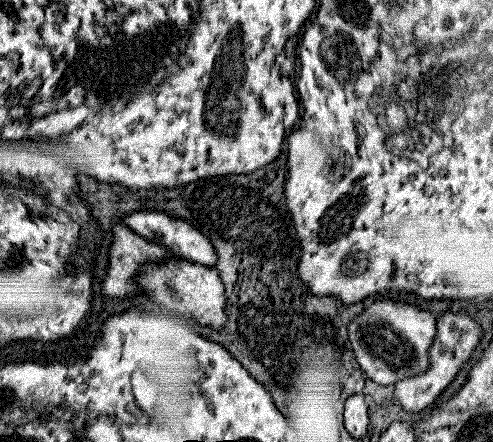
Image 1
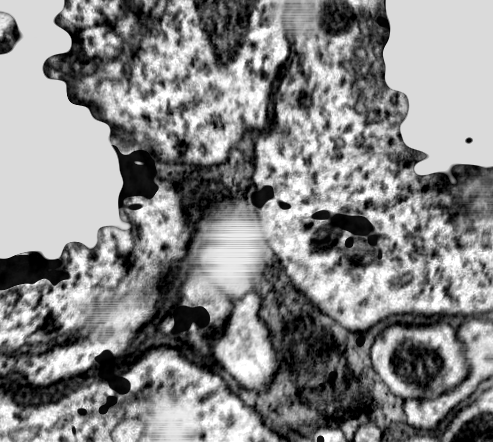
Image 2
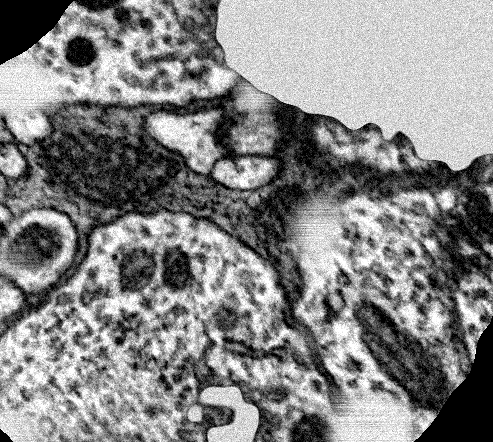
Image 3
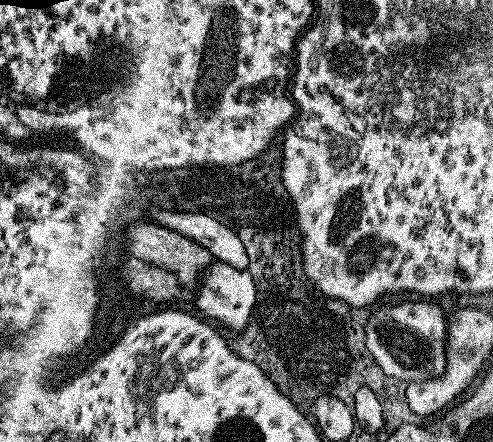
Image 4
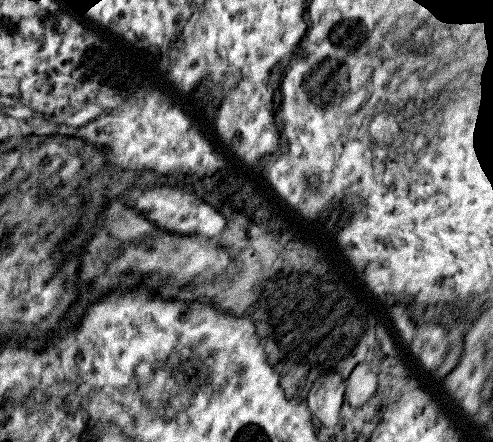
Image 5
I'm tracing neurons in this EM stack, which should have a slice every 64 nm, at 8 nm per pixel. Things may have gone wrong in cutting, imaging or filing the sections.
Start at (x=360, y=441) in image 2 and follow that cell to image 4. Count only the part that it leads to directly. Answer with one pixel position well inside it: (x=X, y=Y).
(x=368, y=408)

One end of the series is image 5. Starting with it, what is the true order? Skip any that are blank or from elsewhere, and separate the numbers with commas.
5, 1, 4, 3, 2

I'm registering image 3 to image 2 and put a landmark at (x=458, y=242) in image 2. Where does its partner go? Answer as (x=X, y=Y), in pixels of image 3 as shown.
(x=72, y=346)

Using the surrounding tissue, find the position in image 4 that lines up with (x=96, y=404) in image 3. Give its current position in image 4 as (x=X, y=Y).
(x=479, y=167)

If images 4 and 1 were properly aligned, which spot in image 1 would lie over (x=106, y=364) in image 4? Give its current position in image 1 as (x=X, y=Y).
(x=112, y=369)

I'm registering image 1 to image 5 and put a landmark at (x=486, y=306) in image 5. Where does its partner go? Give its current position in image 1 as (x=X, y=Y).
(x=491, y=299)

